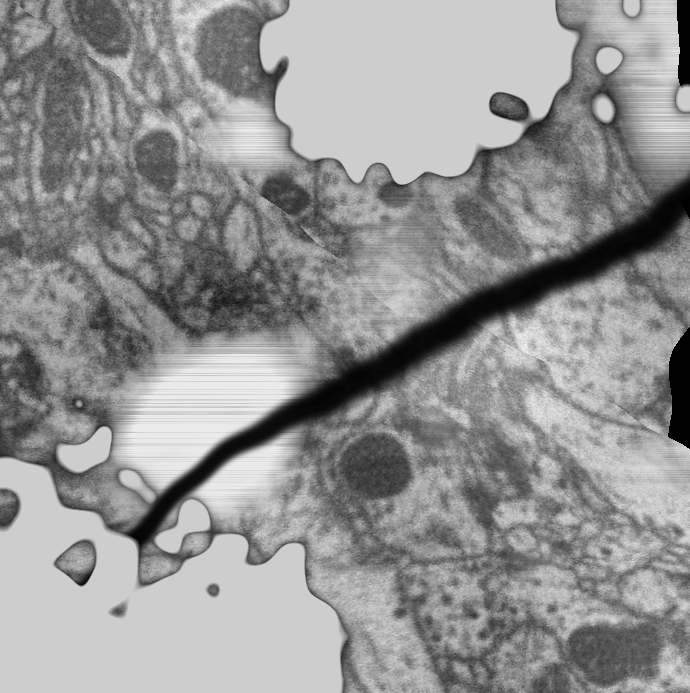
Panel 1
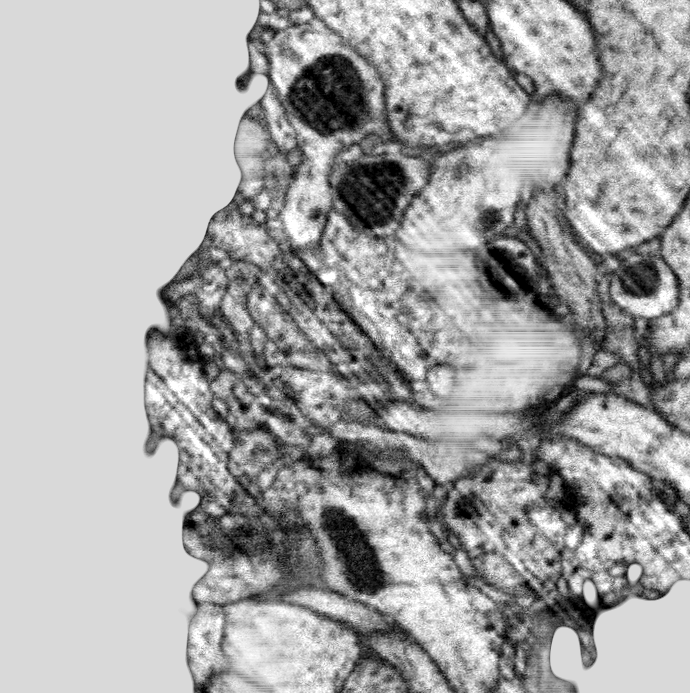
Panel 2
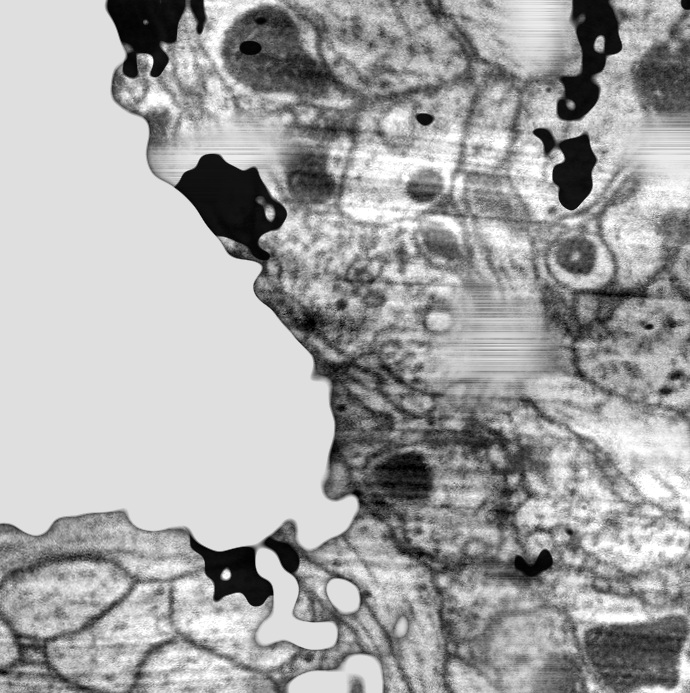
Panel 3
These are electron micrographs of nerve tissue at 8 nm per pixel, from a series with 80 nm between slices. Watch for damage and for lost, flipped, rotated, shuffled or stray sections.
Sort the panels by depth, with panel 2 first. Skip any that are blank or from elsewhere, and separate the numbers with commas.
2, 3, 1

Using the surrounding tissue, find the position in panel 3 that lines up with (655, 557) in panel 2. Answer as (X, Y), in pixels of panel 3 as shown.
(595, 525)

